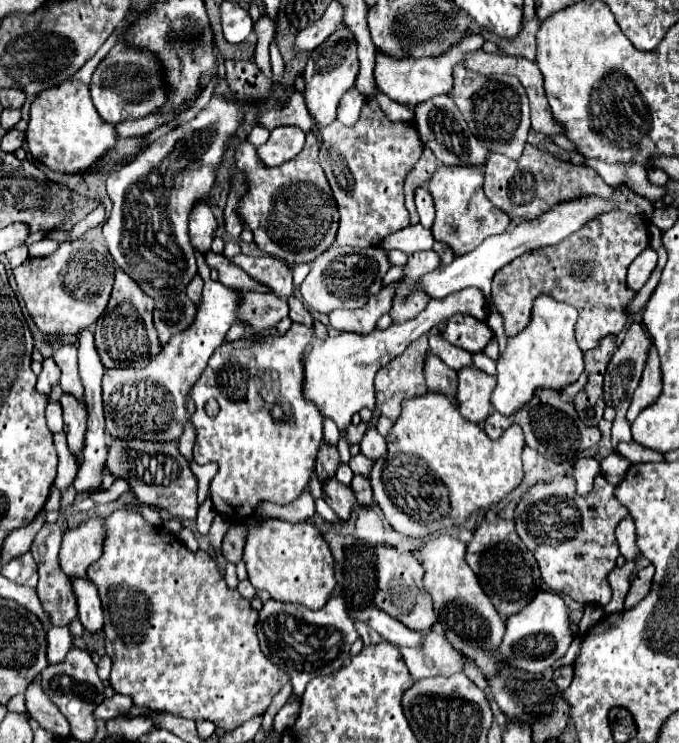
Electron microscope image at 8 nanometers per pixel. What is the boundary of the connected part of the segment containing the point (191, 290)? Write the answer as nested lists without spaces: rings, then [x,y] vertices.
[[[195,275],[195,279],[187,285],[187,297],[195,303],[195,305],[201,305],[201,289],[203,289],[203,281],[199,275]]]

